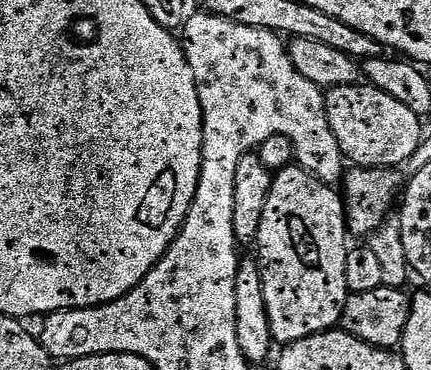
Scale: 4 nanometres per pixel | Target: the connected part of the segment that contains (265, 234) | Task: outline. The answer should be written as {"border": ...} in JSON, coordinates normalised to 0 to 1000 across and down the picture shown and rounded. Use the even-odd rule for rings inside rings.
{"border":[[[675,441],[661,454],[643,459],[633,470],[626,514],[617,527],[617,546],[608,570],[608,589],[599,603],[599,627],[594,632],[594,665],[599,662],[599,705],[594,703],[594,724],[603,754],[608,757],[608,797],[613,803],[613,830],[622,857],[622,884],[626,886],[629,914],[638,924],[647,922],[647,935],[661,938],[675,932],[682,922],[694,922],[708,911],[722,911],[735,900],[752,900],[773,892],[787,876],[794,846],[794,827],[807,800],[803,757],[798,754],[798,711],[807,681],[807,659],[803,662],[803,641],[807,643],[807,622],[803,614],[803,578],[798,573],[798,543],[791,530],[784,532],[773,522],[768,503],[759,492],[747,489],[738,478],[726,478],[710,457],[689,441]]]}

